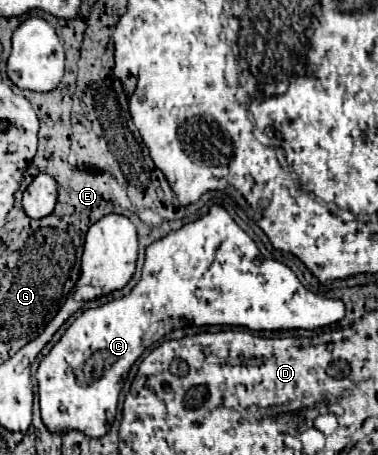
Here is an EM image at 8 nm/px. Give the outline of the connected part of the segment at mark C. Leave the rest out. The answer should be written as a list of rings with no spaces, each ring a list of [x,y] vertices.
[[[213,206],[210,208],[209,214],[191,222],[191,224],[185,224],[181,230],[177,232],[169,232],[165,238],[157,240],[155,244],[151,244],[145,252],[145,266],[143,266],[143,276],[141,280],[137,282],[137,286],[123,298],[119,300],[111,300],[95,310],[85,310],[69,328],[67,332],[61,336],[61,340],[51,348],[51,352],[39,362],[39,370],[37,370],[37,384],[39,384],[39,402],[41,402],[41,418],[45,422],[45,426],[51,430],[51,432],[65,432],[65,430],[79,430],[83,432],[85,436],[89,438],[101,438],[105,432],[107,432],[107,426],[113,422],[115,418],[115,410],[117,410],[117,400],[119,400],[119,392],[125,384],[125,378],[131,370],[131,366],[135,364],[135,360],[143,354],[145,348],[149,348],[151,344],[155,344],[157,340],[161,340],[165,334],[169,334],[177,324],[179,320],[187,320],[195,326],[243,326],[243,328],[249,328],[249,330],[255,330],[255,332],[261,332],[261,330],[269,330],[269,332],[277,332],[277,330],[317,330],[317,328],[323,328],[323,326],[331,326],[335,322],[341,322],[343,316],[345,316],[345,304],[341,300],[327,300],[323,296],[315,296],[313,292],[309,292],[307,288],[303,288],[303,284],[297,280],[297,276],[285,266],[285,264],[276,261],[274,259],[264,259],[259,266],[255,264],[255,258],[257,258],[259,250],[255,246],[255,242],[237,226],[237,222],[229,216],[229,212],[221,206]]]

